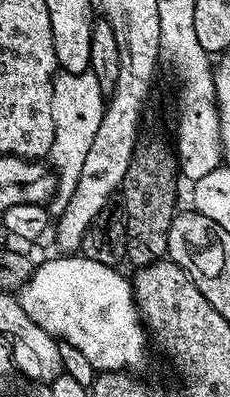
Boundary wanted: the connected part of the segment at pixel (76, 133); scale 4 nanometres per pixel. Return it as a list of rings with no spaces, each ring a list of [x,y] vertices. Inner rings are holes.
[[[62,72],[55,77],[52,92],[54,139],[48,158],[54,173],[58,176],[56,198],[59,203],[64,204],[72,196],[72,192],[76,192],[76,180],[80,180],[80,172],[84,168],[84,156],[88,156],[88,148],[92,148],[96,128],[100,128],[103,109],[104,91],[94,74]]]

